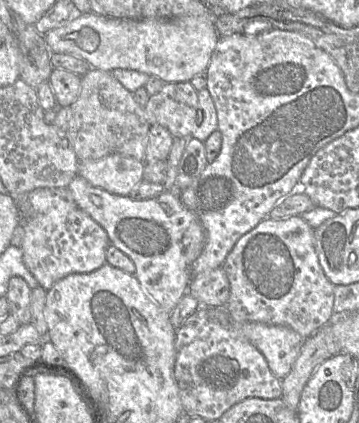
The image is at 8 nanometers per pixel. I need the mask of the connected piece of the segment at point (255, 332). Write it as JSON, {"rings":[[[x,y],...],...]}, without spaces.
{"rings":[[[208,307],[207,316],[232,328],[253,344],[265,357],[271,372],[280,380],[291,371],[306,339],[287,326],[235,323],[224,308]]]}

